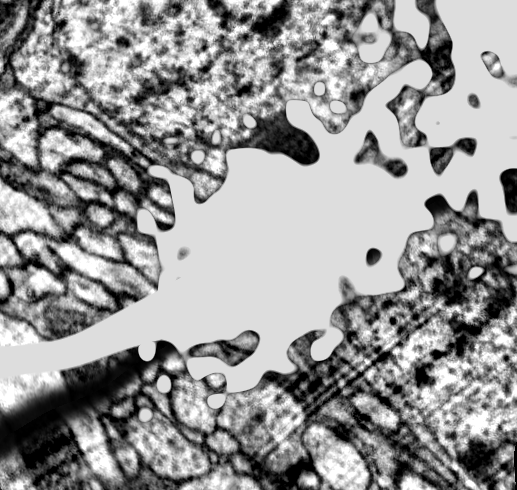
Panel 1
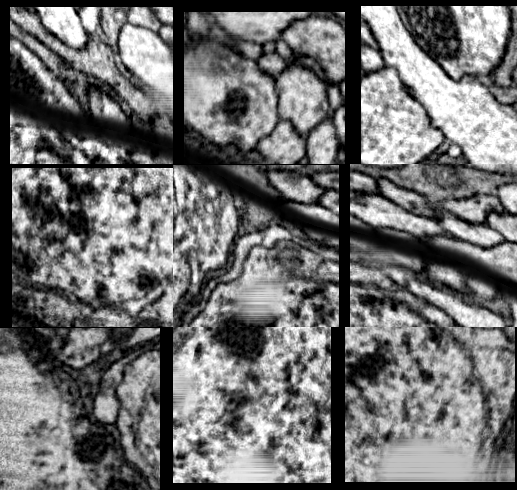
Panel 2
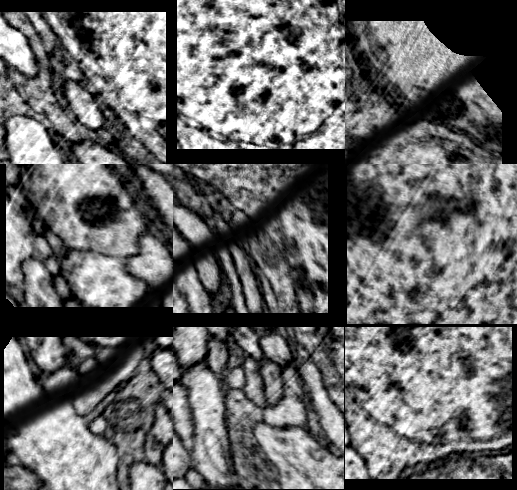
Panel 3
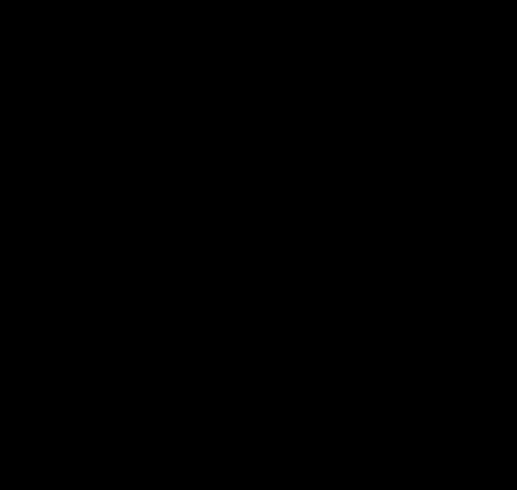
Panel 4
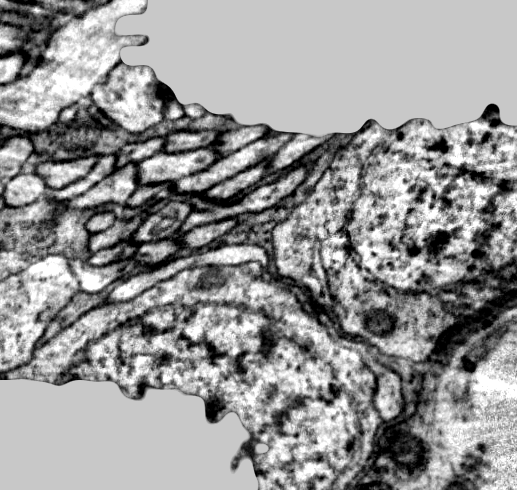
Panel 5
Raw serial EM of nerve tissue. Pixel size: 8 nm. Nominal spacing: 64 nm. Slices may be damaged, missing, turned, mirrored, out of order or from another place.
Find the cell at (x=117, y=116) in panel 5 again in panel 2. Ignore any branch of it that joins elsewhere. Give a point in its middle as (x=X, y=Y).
(x=396, y=133)

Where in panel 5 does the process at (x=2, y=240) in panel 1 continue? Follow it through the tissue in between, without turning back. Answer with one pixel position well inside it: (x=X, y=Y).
(x=23, y=189)

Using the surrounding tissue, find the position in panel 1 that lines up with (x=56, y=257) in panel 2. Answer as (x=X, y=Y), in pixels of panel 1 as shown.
(x=468, y=239)

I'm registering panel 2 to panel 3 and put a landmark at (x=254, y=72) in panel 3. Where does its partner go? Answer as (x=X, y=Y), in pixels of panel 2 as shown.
(x=117, y=179)

